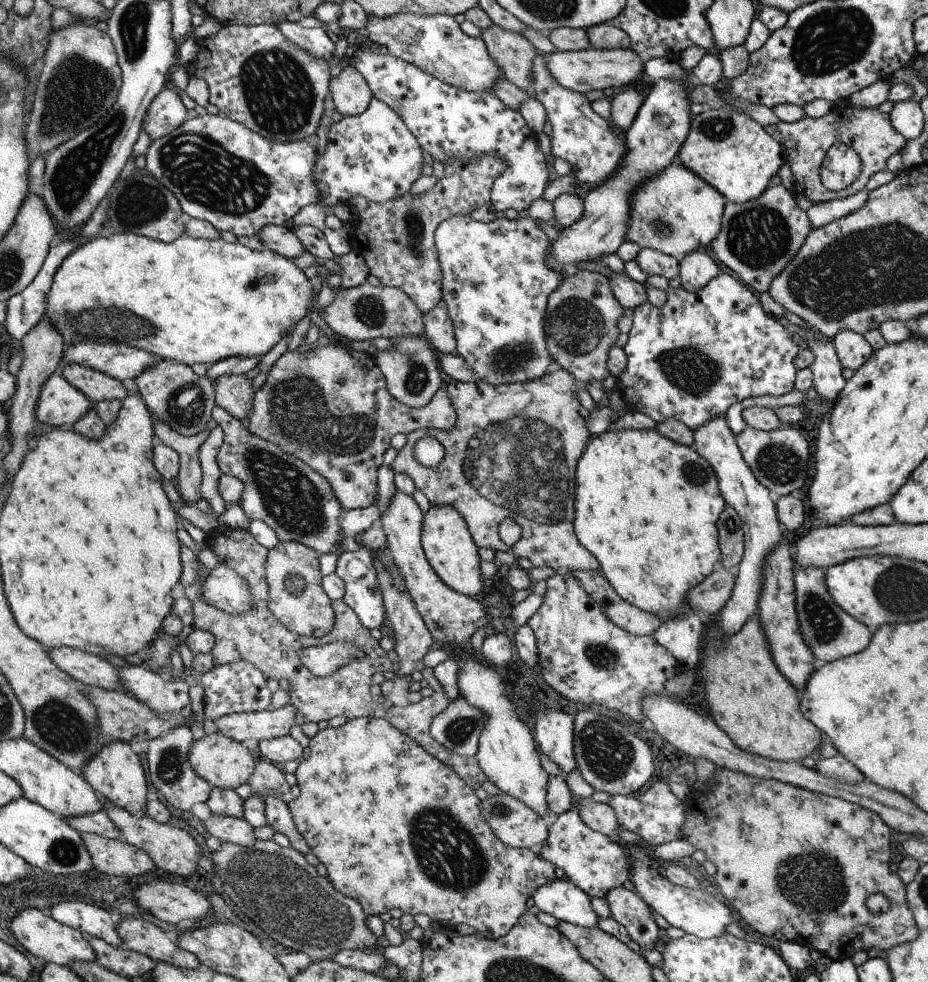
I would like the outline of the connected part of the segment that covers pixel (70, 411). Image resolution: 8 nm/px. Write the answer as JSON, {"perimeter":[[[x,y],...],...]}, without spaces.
{"perimeter":[[[54,372],[44,384],[38,400],[38,422],[48,426],[74,424],[89,408],[91,400],[65,379],[60,372]]]}

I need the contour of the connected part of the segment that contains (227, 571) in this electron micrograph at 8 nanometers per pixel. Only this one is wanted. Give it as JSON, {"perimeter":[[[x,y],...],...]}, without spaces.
{"perimeter":[[[225,564],[208,572],[201,586],[201,599],[225,613],[244,616],[251,607],[251,592],[245,580]]]}

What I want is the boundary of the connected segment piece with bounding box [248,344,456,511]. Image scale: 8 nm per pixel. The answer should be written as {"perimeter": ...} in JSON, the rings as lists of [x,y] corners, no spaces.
{"perimeter":[[[329,344],[314,349],[304,347],[286,351],[267,372],[266,381],[255,393],[251,407],[250,434],[278,445],[325,476],[346,511],[366,508],[375,501],[377,470],[383,464],[382,454],[390,448],[390,440],[396,433],[408,435],[418,429],[446,431],[456,422],[456,412],[445,387],[438,389],[425,407],[409,407],[390,394],[385,376],[372,355],[354,351],[342,344],[337,348]]]}

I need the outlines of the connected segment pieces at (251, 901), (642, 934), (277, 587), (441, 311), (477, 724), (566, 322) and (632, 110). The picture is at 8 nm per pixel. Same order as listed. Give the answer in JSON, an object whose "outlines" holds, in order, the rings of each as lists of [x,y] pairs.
{"outlines":[[[[256,839],[251,847],[234,844],[232,841],[223,841],[218,850],[210,851],[209,872],[217,873],[222,880],[225,903],[235,914],[248,925],[252,922],[259,926],[276,942],[274,951],[295,950],[306,953],[312,961],[332,959],[335,952],[342,949],[374,949],[379,942],[370,928],[366,925],[365,909],[362,905],[342,894],[328,878],[318,875],[317,868],[306,861],[304,855],[295,848],[282,847],[274,841]]],[[[626,887],[610,889],[605,896],[611,917],[626,928],[631,938],[643,949],[654,949],[660,938],[660,929],[649,906]]],[[[280,541],[269,550],[266,566],[266,593],[274,616],[293,633],[305,637],[323,637],[333,631],[335,610],[331,598],[324,592],[320,573],[320,554],[296,541]]],[[[444,302],[436,305],[423,316],[427,340],[442,354],[455,352],[457,345],[453,322]]],[[[459,697],[434,717],[429,733],[453,753],[474,757],[484,723],[485,717],[481,711]]],[[[588,270],[564,276],[558,288],[550,293],[545,314],[545,341],[556,367],[566,369],[581,386],[587,386],[590,380],[603,381],[608,377],[611,372],[607,367],[607,358],[610,347],[614,346],[620,334],[616,324],[623,312],[624,308],[614,296],[608,277]]],[[[630,86],[618,91],[610,100],[611,102],[611,118],[612,122],[622,127],[625,132],[634,122],[640,107],[642,106],[644,95],[640,89]]]]}

